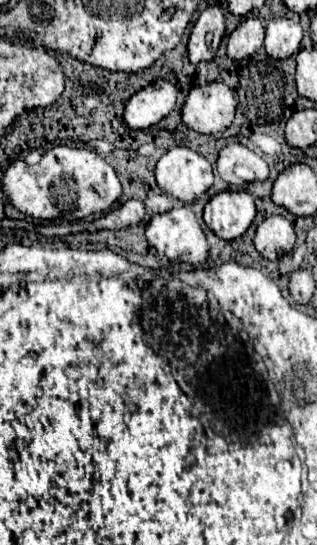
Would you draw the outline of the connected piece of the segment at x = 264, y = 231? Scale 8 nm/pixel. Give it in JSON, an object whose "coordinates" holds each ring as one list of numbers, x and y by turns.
{"coordinates":[[269,216,257,226,253,244,265,258,277,260,279,256,293,250,295,230,291,222,285,220,283,216]]}

